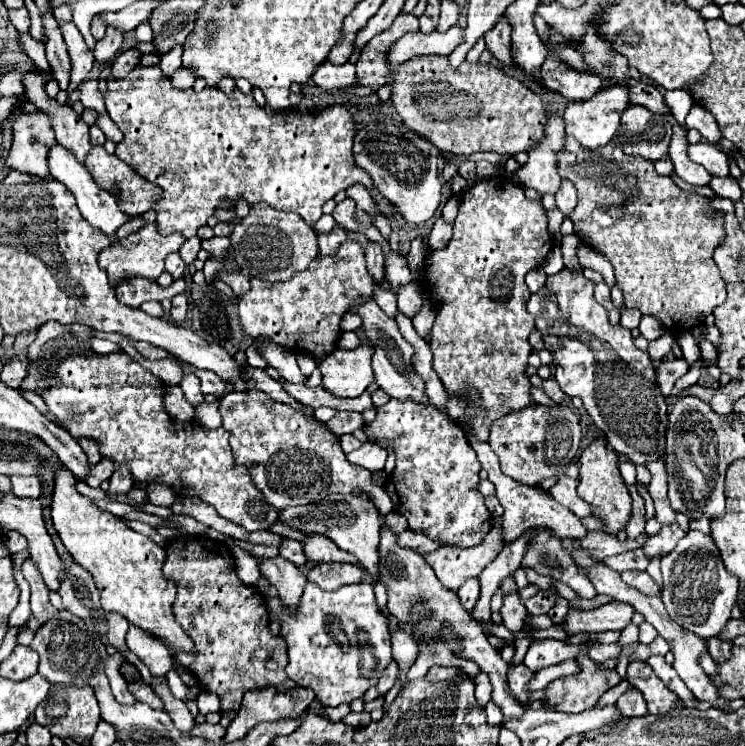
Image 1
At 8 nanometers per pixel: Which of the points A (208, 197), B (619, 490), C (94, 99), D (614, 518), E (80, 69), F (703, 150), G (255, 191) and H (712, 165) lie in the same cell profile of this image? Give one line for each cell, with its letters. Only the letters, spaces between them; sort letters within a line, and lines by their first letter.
A G
B D
C
E
F H

